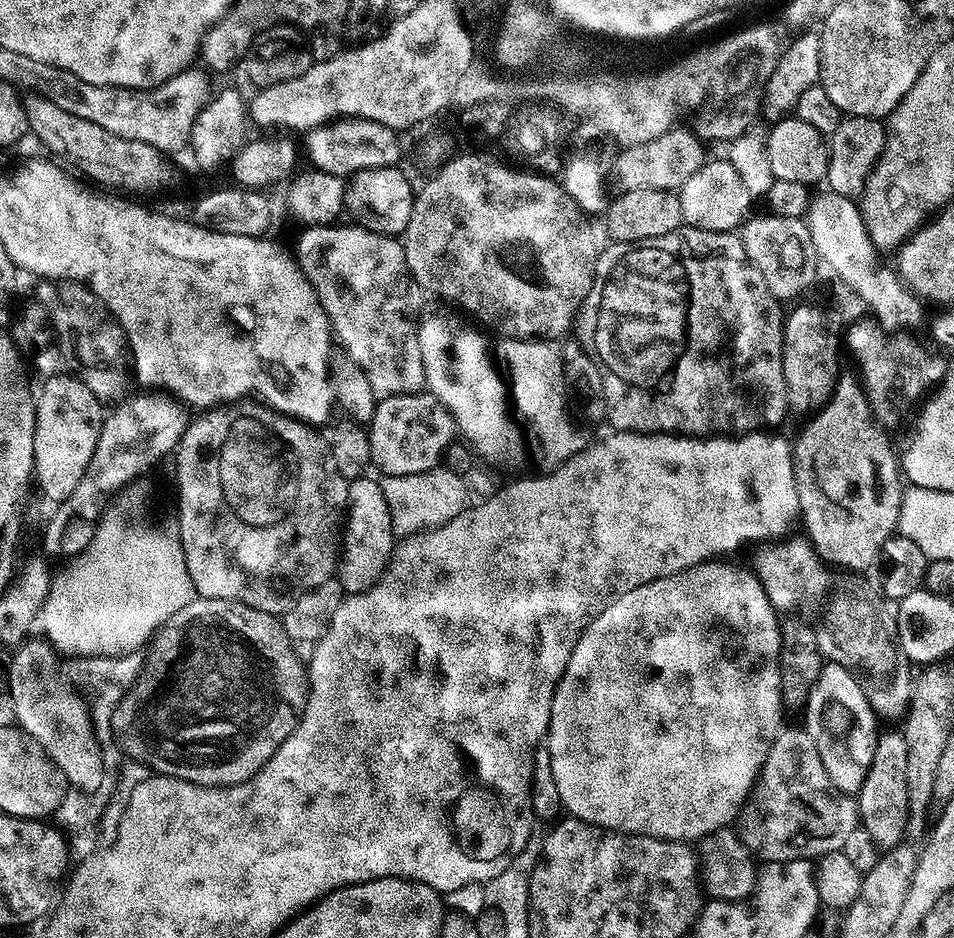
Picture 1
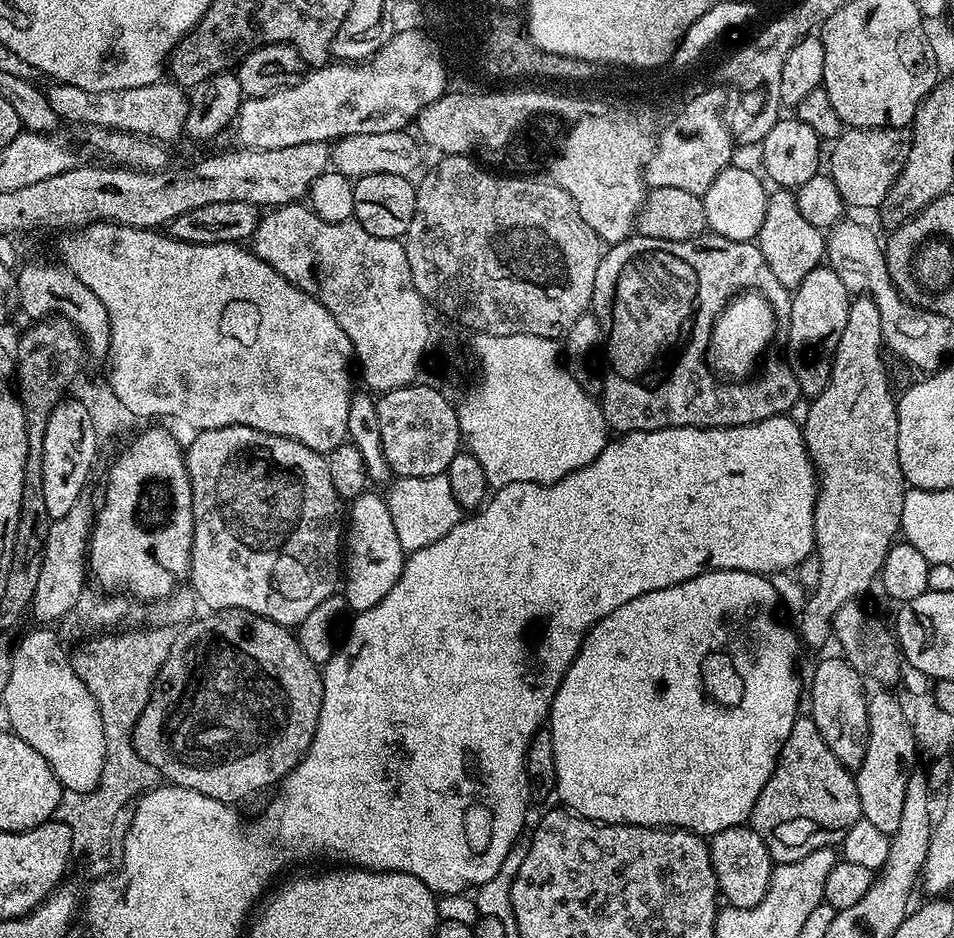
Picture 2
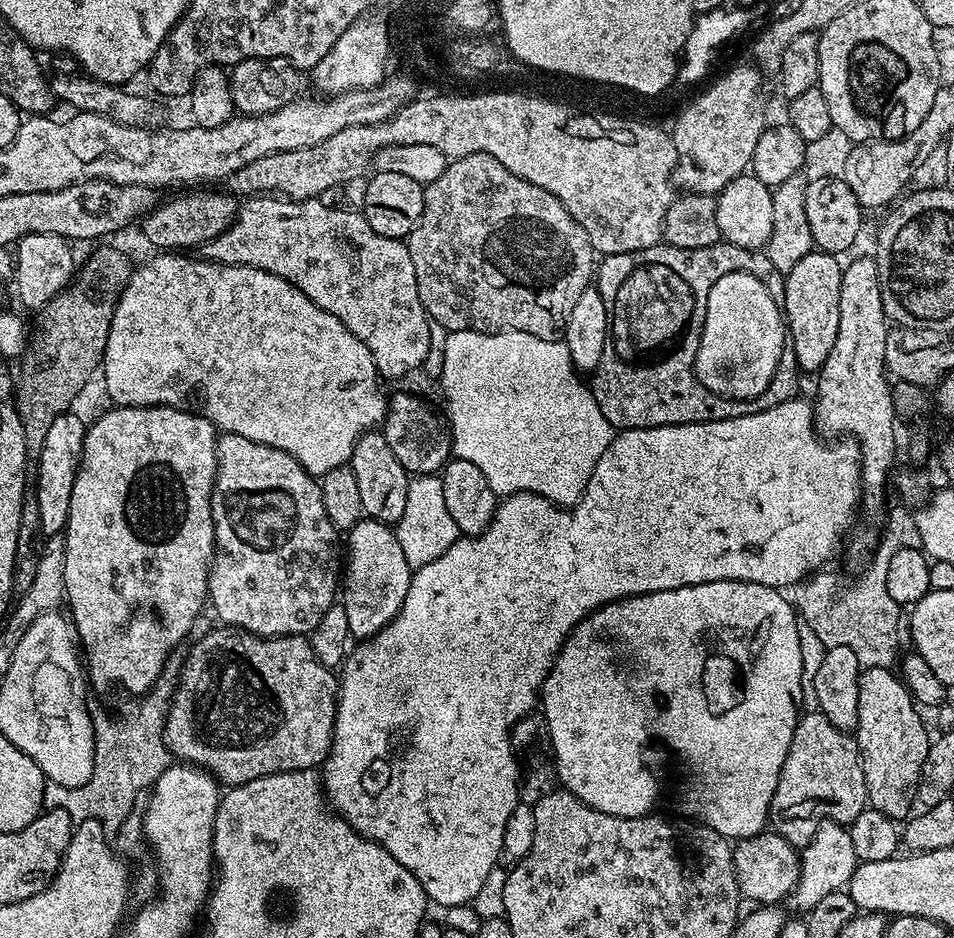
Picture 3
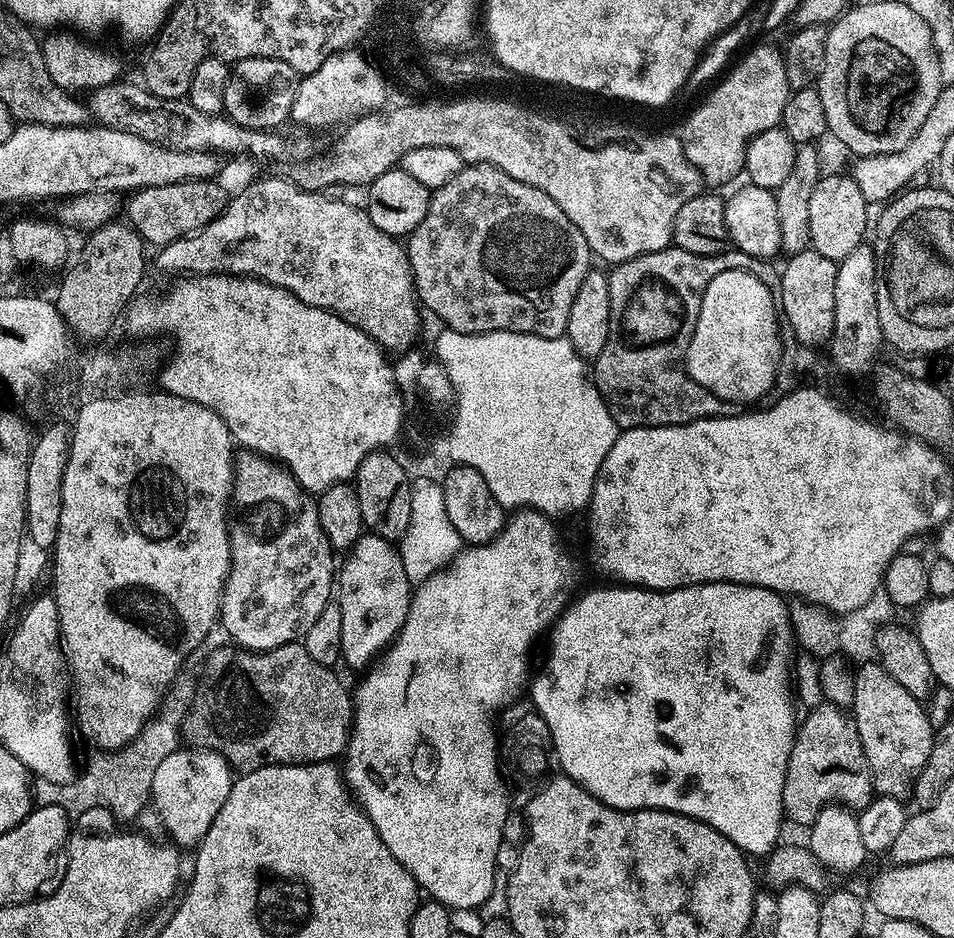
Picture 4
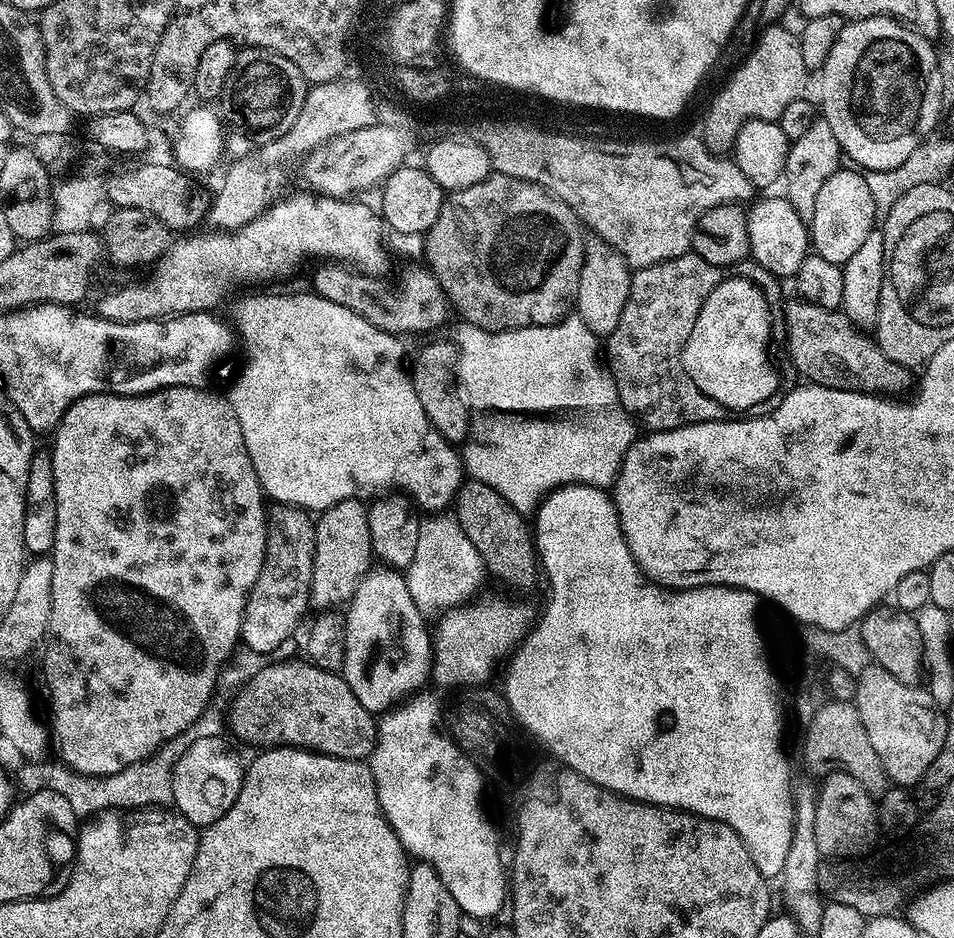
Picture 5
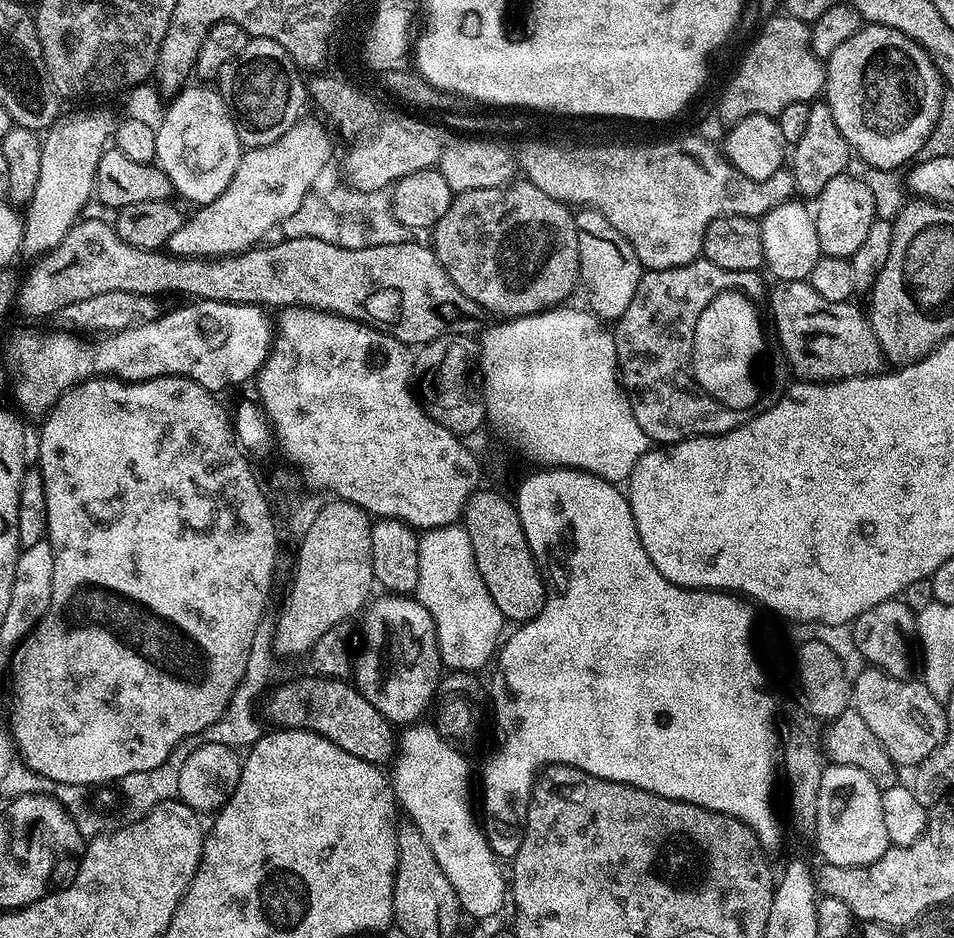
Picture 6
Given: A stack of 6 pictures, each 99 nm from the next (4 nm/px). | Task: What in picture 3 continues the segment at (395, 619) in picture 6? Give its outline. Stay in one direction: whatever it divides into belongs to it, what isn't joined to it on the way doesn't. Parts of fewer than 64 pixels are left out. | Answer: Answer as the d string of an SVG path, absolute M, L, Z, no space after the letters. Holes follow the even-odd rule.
M362 518L347 529L346 567L342 572L342 603L353 637L367 638L385 628L404 605L414 569L406 562L402 546L389 525Z

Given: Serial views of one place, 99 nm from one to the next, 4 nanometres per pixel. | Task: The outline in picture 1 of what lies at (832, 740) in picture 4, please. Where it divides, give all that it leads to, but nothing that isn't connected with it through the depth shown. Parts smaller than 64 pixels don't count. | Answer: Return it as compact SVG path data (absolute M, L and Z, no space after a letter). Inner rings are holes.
M784 726L768 745L766 760L760 766L747 799L735 814L735 826L740 835L739 843L749 853L752 851L760 862L812 862L844 849L846 838L858 827L858 804L851 795L841 794L832 787L808 731L800 726Z

